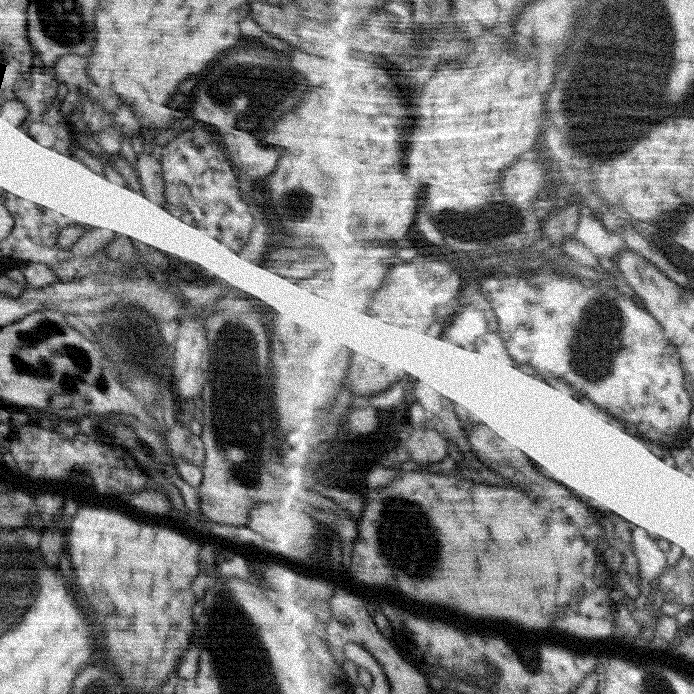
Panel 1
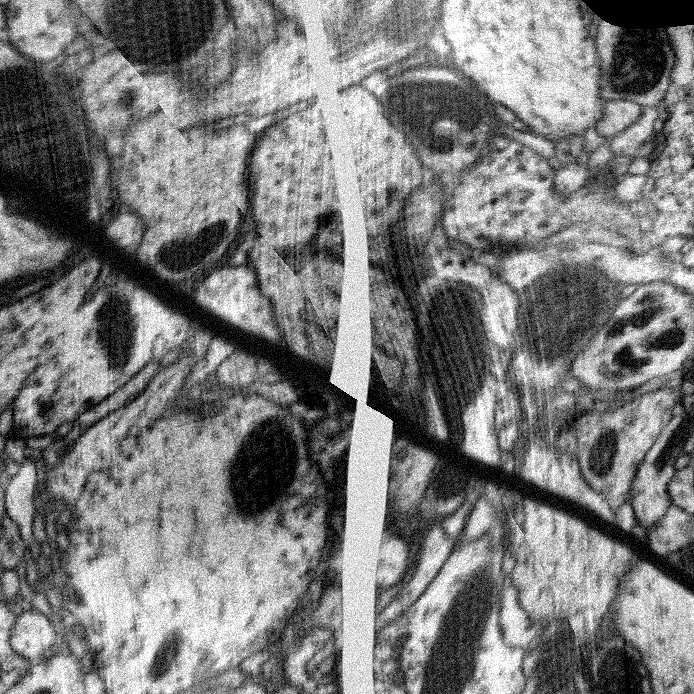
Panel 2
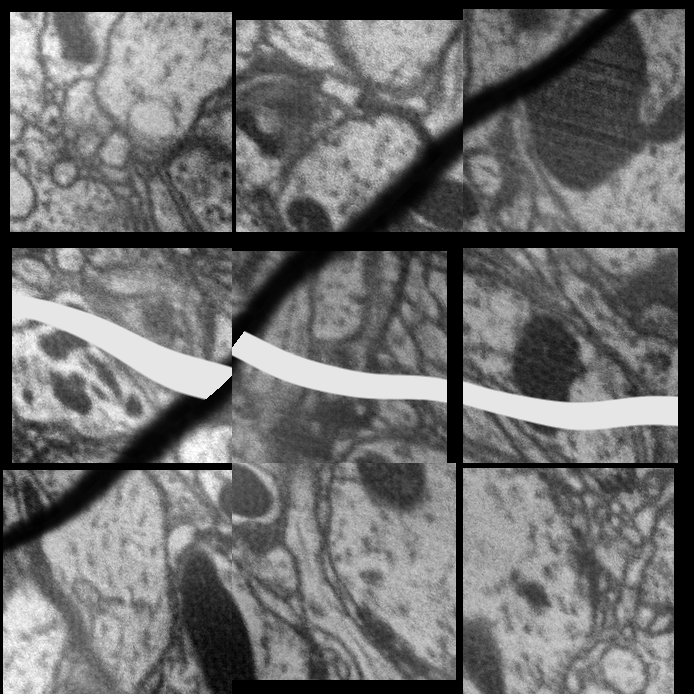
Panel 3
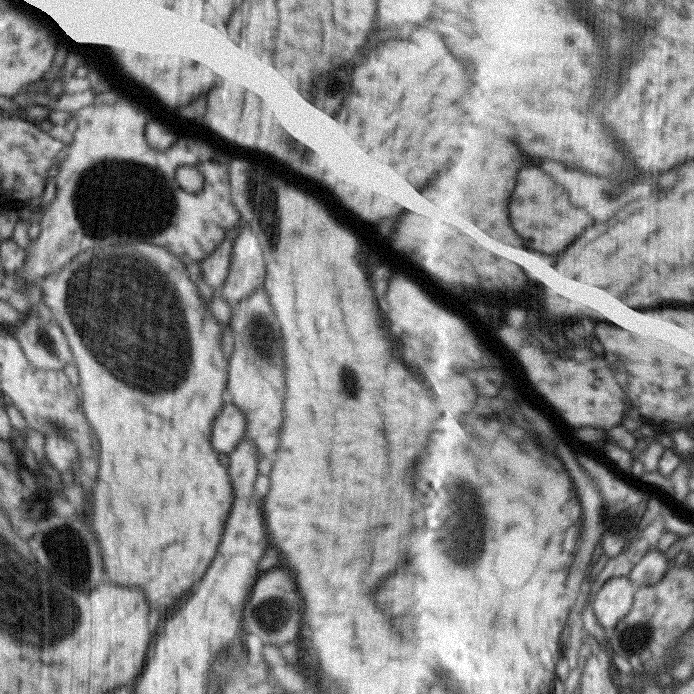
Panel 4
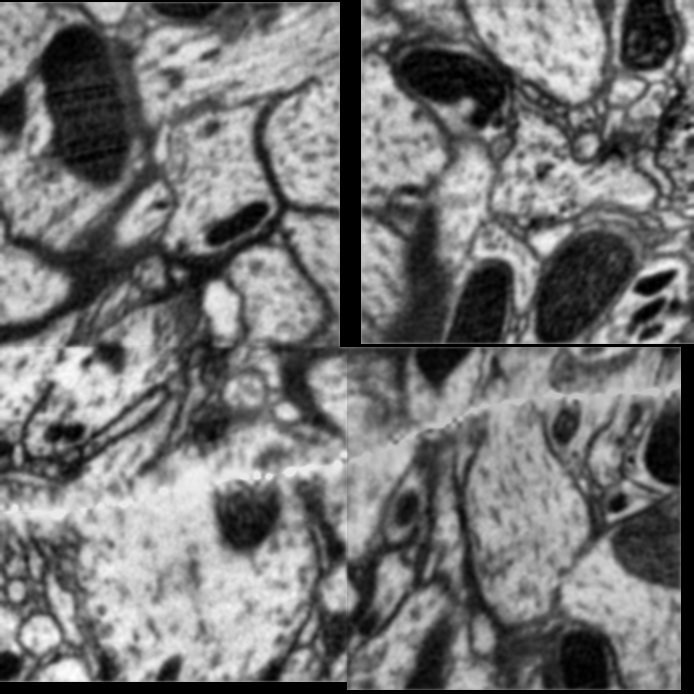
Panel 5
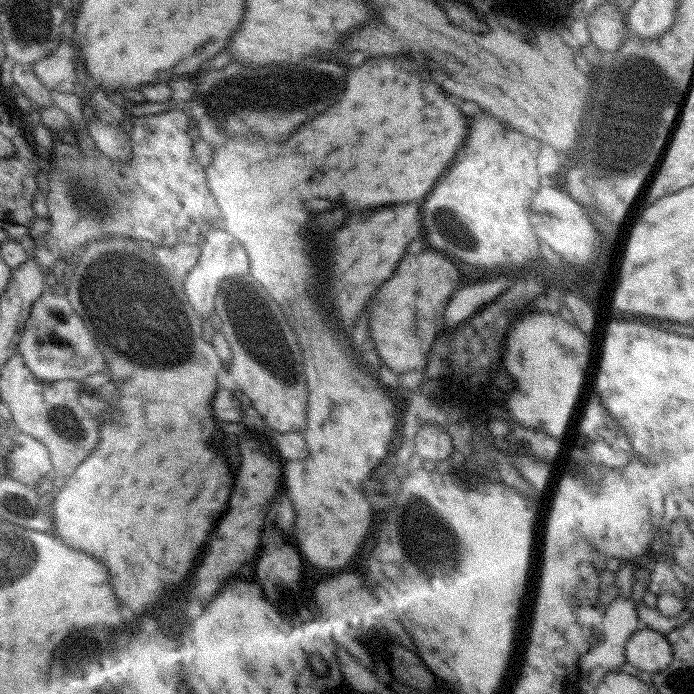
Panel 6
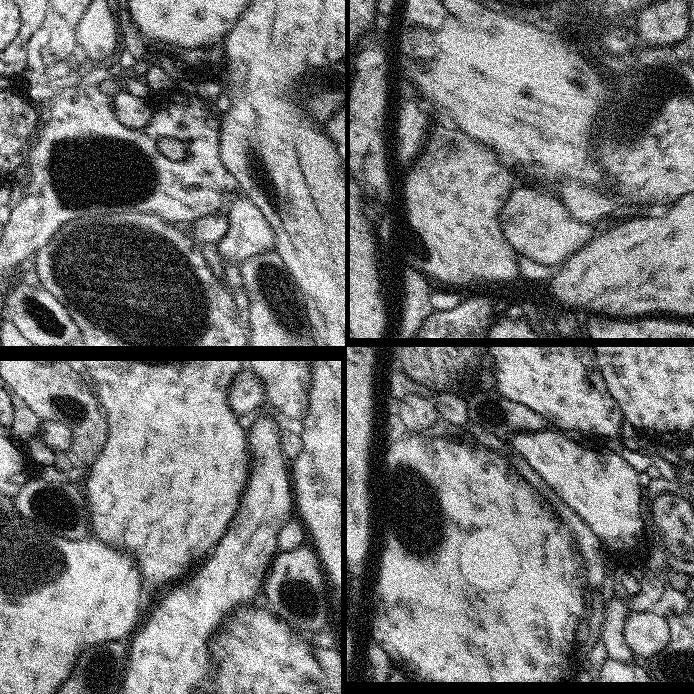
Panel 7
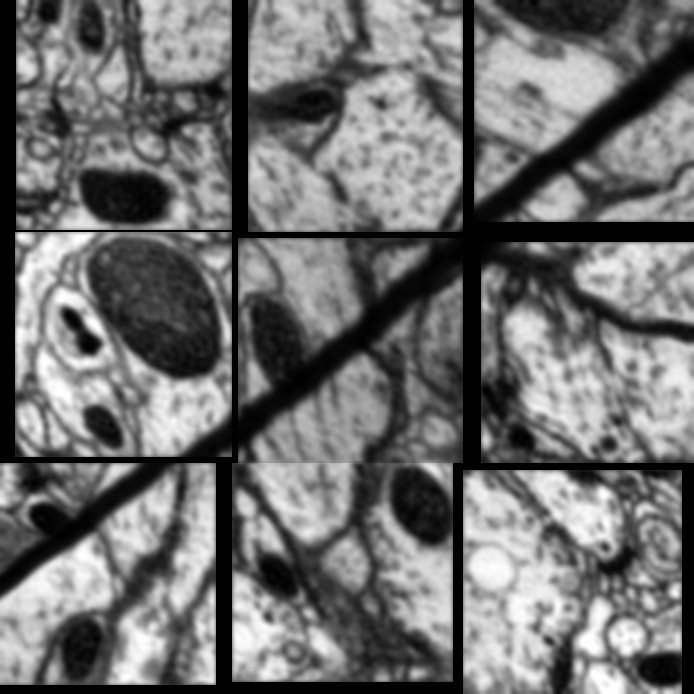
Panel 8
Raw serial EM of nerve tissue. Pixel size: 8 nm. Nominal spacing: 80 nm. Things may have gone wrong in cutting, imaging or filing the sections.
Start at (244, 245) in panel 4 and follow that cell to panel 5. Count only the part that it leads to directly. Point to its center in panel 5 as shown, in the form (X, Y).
(492, 243)

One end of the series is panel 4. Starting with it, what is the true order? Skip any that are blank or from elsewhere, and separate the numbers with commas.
4, 7, 8, 6, 5, 2, 1, 3

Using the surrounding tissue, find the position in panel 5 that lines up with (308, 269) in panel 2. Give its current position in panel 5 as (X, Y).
(371, 239)

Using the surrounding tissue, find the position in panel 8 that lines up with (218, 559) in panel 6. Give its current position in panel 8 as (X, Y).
(193, 539)

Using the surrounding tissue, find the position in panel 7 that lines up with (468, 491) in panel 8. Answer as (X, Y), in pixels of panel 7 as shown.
(462, 466)

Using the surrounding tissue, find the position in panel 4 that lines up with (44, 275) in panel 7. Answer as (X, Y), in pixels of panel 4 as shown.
(58, 301)

